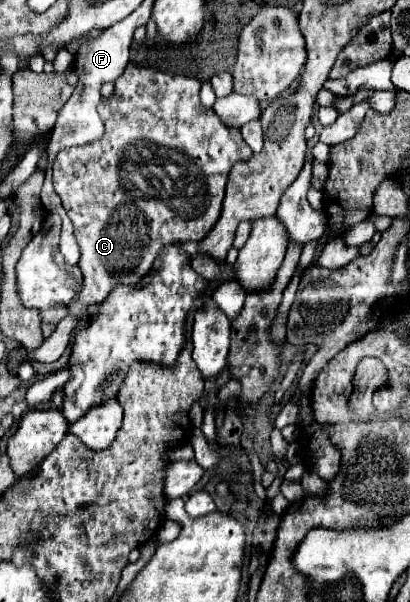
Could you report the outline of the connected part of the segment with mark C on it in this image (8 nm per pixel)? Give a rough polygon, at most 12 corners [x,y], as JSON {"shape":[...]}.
{"shape":[[128,65],[54,187],[84,289],[138,283],[220,219],[240,129]]}

